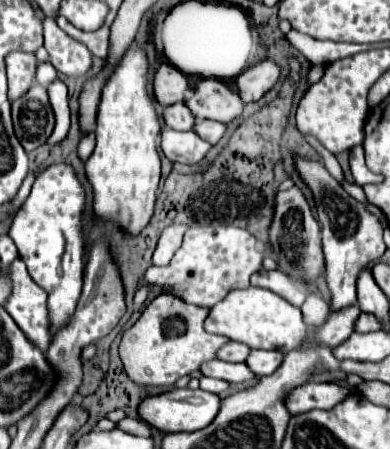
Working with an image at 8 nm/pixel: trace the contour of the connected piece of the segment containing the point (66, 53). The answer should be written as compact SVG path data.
M45 18L43 22L43 36L45 48L49 52L49 62L53 68L65 76L83 76L91 70L93 56L85 44L77 42L75 38L67 36L53 18Z

